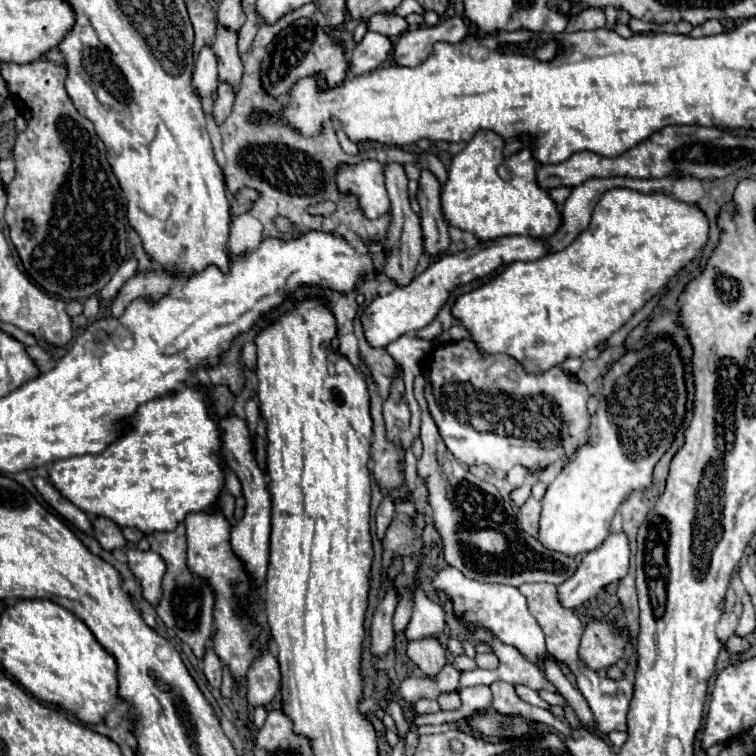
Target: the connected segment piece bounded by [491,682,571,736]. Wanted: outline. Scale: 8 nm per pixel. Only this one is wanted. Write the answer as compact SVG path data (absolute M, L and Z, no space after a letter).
M493 682L491 684L491 692L493 692L493 708L499 712L499 714L505 714L505 716L523 716L527 720L535 720L535 722L543 722L543 724L549 724L553 726L557 732L561 732L563 736L569 736L571 730L569 726L561 724L549 710L543 710L543 708L535 708L527 702L523 702L517 694L515 694L515 688L507 682Z

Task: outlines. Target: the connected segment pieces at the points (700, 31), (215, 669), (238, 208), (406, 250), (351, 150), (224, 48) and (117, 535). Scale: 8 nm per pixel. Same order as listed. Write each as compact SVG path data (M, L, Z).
M707 20L707 22L699 24L699 26L695 26L691 36L701 38L701 36L713 36L713 34L721 34L721 32L723 32L723 26L719 24L719 20Z
M211 644L207 646L207 652L205 652L201 662L203 662L203 672L205 672L207 680L209 680L209 684L213 688L219 688L221 686L221 660L215 654L215 650L211 648Z
M241 188L235 198L233 198L233 214L245 214L251 210L251 204L259 198L259 192L255 192L253 188Z
M397 162L385 164L385 186L387 186L387 192L389 192L391 216L393 216L389 236L383 242L385 248L389 250L389 256L385 260L385 274L395 286L403 286L403 284L409 284L415 278L415 270L417 270L419 258L423 254L423 234L421 234L419 216L409 206L407 176L405 176L405 170L403 170L401 164L397 164Z
M340 125L336 127L336 134L342 149L346 153L350 155L356 155L358 153L357 145L349 140L349 138L347 137L347 135L345 134L345 132L343 131Z
M217 26L217 36L213 42L215 56L219 60L219 80L227 80L235 94L239 92L239 80L243 76L243 62L237 52L237 34Z
M93 518L91 520L93 524L93 534L95 538L99 540L99 544L105 548L105 550L115 550L115 548L125 548L125 538L121 534L121 528L109 520L109 518Z

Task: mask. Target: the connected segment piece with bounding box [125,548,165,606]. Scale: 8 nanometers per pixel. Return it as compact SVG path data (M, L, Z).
M127 548L125 556L131 572L143 586L143 596L155 606L161 598L161 578L165 574L165 562L151 550L143 552L137 548Z

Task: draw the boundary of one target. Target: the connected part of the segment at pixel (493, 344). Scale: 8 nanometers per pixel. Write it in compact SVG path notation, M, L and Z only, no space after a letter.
M613 188L601 196L587 232L571 246L533 262L509 264L489 284L459 296L453 314L471 332L481 352L505 352L521 362L527 372L539 374L559 366L567 356L581 358L587 348L605 342L703 250L707 238L709 220L697 204L687 204L661 192L641 194L629 188Z

